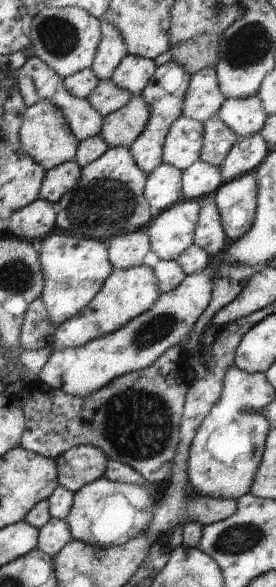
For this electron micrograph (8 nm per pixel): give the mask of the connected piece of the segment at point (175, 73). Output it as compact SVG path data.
M171 60L157 67L154 76L150 78L148 84L139 94L142 100L148 105L150 118L142 134L128 147L138 168L141 168L142 172L145 172L147 175L154 172L154 169L158 168L158 165L164 163L164 141L166 136L168 136L171 124L182 115L184 94L186 94L186 88L190 84L190 78L191 74L188 74L185 68L182 68L180 64L176 64Z

